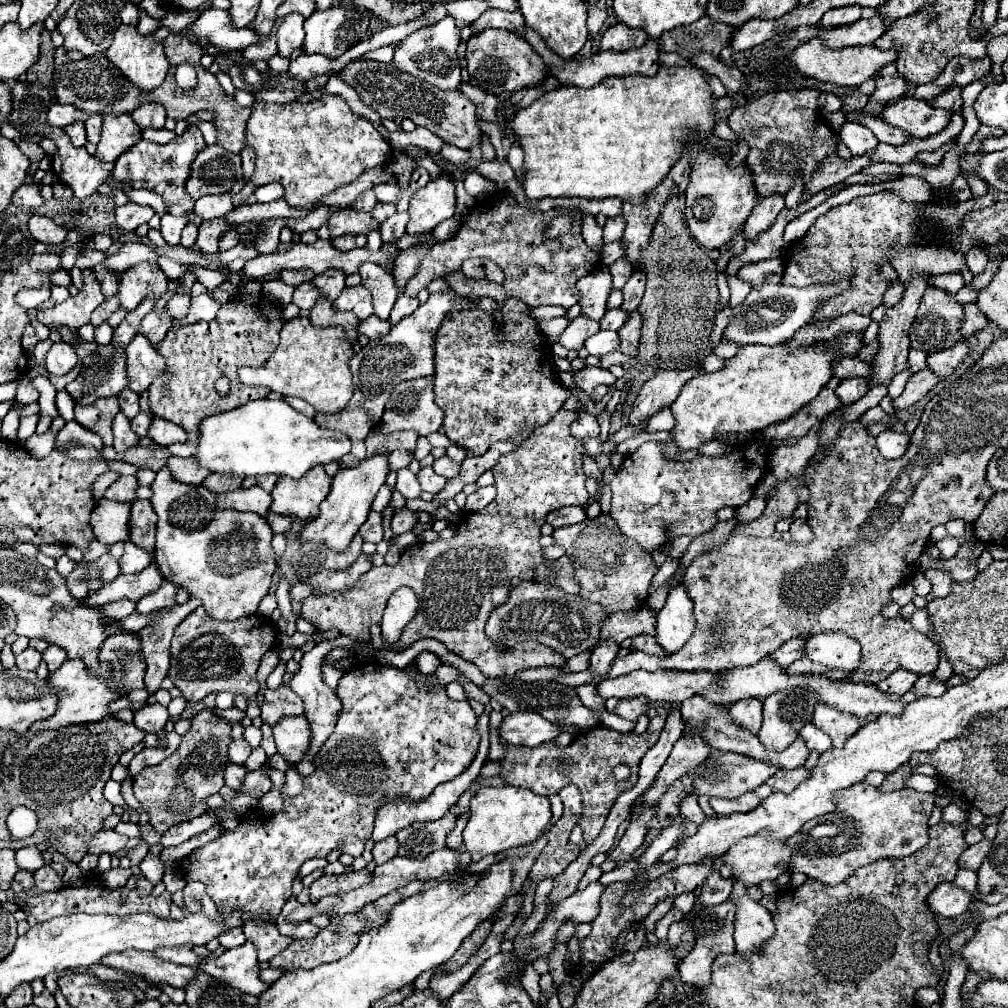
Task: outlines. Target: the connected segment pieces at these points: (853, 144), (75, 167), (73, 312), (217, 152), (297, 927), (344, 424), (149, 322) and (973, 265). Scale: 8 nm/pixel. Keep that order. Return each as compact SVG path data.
M846 122L838 134L854 156L864 156L866 152L870 152L878 146L878 140L872 134L872 130L862 124L856 124L856 122Z
M68 138L56 146L58 152L52 156L52 170L74 190L76 198L92 196L112 176L112 162L100 162L86 148L74 148Z
M82 270L82 282L84 282L84 288L78 290L78 296L66 298L62 304L56 304L56 308L38 310L38 314L36 314L38 322L42 322L42 324L56 322L56 324L68 326L72 330L78 330L80 326L88 324L94 308L98 308L104 302L104 294L102 294L100 282L92 270Z
M206 146L192 164L190 182L186 182L186 192L192 200L206 194L230 192L234 182L240 180L242 160L238 154L222 152L222 148Z
M290 898L290 900L286 902L286 906L282 908L280 916L276 918L276 926L278 926L278 930L280 930L284 936L292 936L292 938L314 938L314 936L320 932L320 928L312 926L310 922L300 922L300 924L290 924L290 922L286 922L286 916L290 914L290 910L294 910L294 908L298 908L298 906L300 906L300 904L296 902L296 898Z
M454 290L448 292L436 292L430 294L426 304L420 304L416 312L400 320L396 326L392 326L390 334L382 336L382 340L370 340L368 346L364 346L358 354L352 356L350 360L350 372L352 372L352 382L354 382L354 394L346 408L338 414L316 414L316 422L322 428L328 430L338 430L352 440L352 452L350 456L344 456L340 460L340 466L350 466L356 464L358 460L366 458L366 446L364 438L366 434L378 426L384 406L390 398L390 392L394 384L408 380L408 378L422 378L422 376L432 376L434 374L434 336L436 330L440 328L442 320L450 312L460 312L468 308L480 308L484 312L492 312L498 320L496 302L492 298L480 298L480 300L470 300L468 296L460 296Z
M148 312L146 318L140 322L140 328L138 328L138 334L144 334L152 346L156 346L158 342L162 342L162 338L166 336L166 332L172 328L172 316L166 312Z
M970 248L968 252L966 252L966 264L968 264L968 268L970 268L970 272L976 276L976 274L980 274L980 272L984 272L984 266L986 266L986 262L988 262L988 252L984 250L984 248Z

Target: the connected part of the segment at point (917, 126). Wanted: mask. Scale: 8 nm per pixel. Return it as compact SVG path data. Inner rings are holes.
M908 96L884 108L884 120L906 130L912 138L926 138L930 134L942 132L948 126L950 116L950 110L932 108L930 102Z

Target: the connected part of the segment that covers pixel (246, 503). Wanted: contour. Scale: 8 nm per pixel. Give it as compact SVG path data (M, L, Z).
M252 486L252 488L240 488L234 492L226 492L226 494L218 494L216 504L218 508L234 508L238 512L254 512L258 516L266 516L268 508L270 508L270 494L264 492L260 486Z

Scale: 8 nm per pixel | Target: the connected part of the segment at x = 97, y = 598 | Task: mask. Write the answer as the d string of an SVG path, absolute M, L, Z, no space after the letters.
M151 563L140 574L120 574L108 582L100 594L90 594L90 604L106 604L110 600L140 600L156 591L165 581L158 567Z

